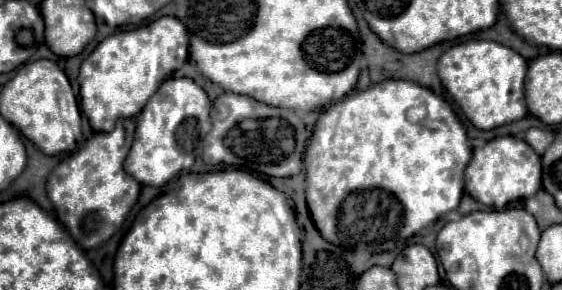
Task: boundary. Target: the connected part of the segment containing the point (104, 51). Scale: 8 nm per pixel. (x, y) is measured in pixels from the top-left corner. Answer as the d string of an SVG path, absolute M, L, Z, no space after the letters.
M160 17L144 27L118 31L106 37L104 41L100 41L98 47L82 61L82 67L75 80L79 85L79 95L75 96L81 98L79 108L90 121L94 131L112 131L116 119L136 117L146 105L146 101L152 97L152 93L156 93L160 83L184 65L186 57L188 57L188 33L186 33L186 27L176 17Z

